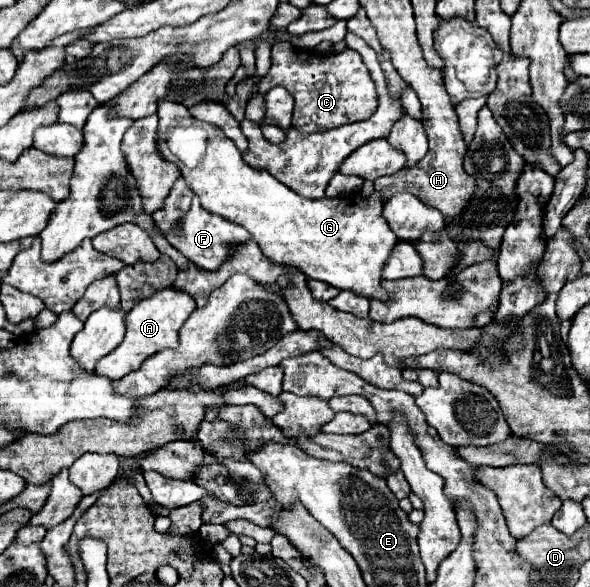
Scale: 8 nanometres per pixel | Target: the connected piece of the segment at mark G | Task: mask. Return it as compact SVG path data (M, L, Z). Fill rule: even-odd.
M161 100L157 108L159 116L159 152L175 162L185 178L187 186L201 198L201 206L211 212L219 214L235 224L241 224L245 230L251 232L253 240L259 244L263 254L273 260L275 264L287 264L299 268L307 278L327 282L339 290L351 290L367 298L377 298L387 302L387 292L381 286L383 280L383 264L391 256L393 248L397 246L397 236L389 228L387 220L381 216L383 198L381 192L373 192L367 198L361 196L337 196L337 198L319 198L309 200L281 184L265 170L251 168L243 158L239 148L233 140L223 136L221 128L213 124L195 120L183 104L175 104L171 100Z

